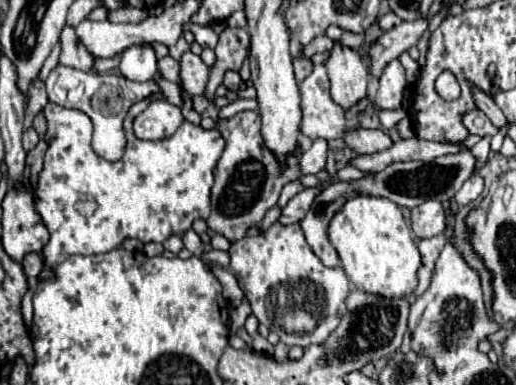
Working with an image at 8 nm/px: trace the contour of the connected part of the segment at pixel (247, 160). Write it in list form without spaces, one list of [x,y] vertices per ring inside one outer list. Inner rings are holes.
[[[239,112],[227,120],[217,120],[215,126],[223,140],[225,150],[215,168],[215,182],[211,188],[211,214],[207,226],[225,236],[229,242],[237,242],[247,236],[247,230],[263,220],[269,208],[277,204],[281,188],[299,178],[297,156],[291,156],[287,170],[281,172],[277,158],[263,146],[259,112]]]

